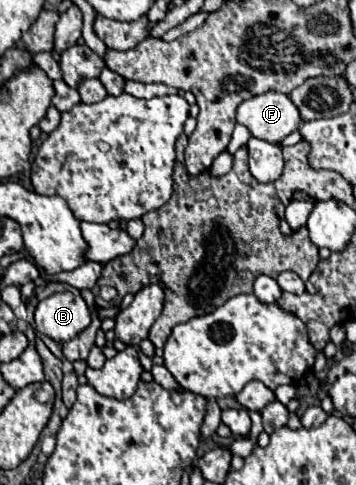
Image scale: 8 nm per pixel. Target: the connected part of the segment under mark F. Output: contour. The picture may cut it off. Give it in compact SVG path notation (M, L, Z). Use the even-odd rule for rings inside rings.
M267 92L239 104L237 122L255 138L279 144L285 136L299 128L301 118L297 106L287 94Z

